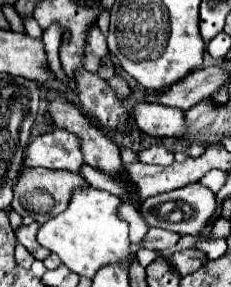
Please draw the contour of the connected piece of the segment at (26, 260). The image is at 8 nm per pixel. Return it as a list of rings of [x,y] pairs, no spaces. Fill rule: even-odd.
[[[16,245],[16,263],[20,265],[20,267],[24,267],[24,269],[30,269],[30,265],[34,263],[34,257],[32,257],[32,253],[24,247],[24,245]]]

